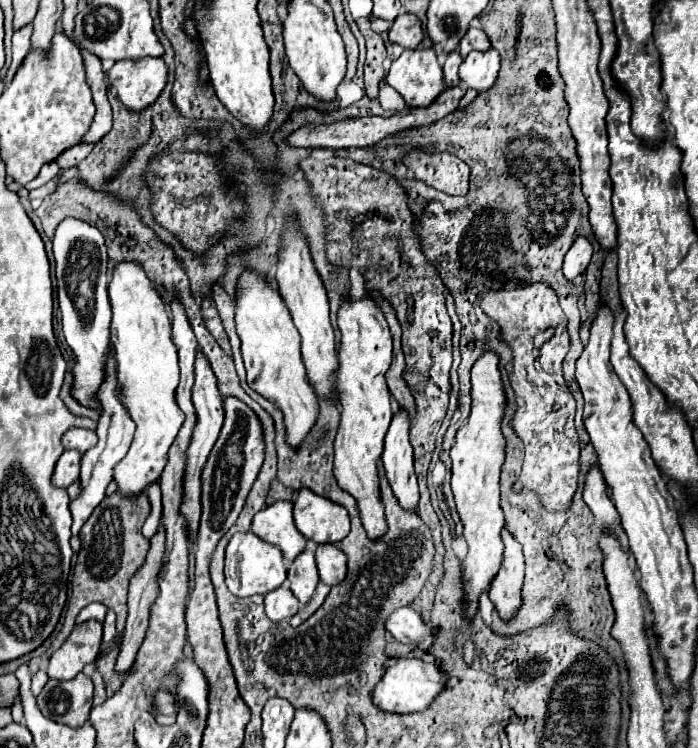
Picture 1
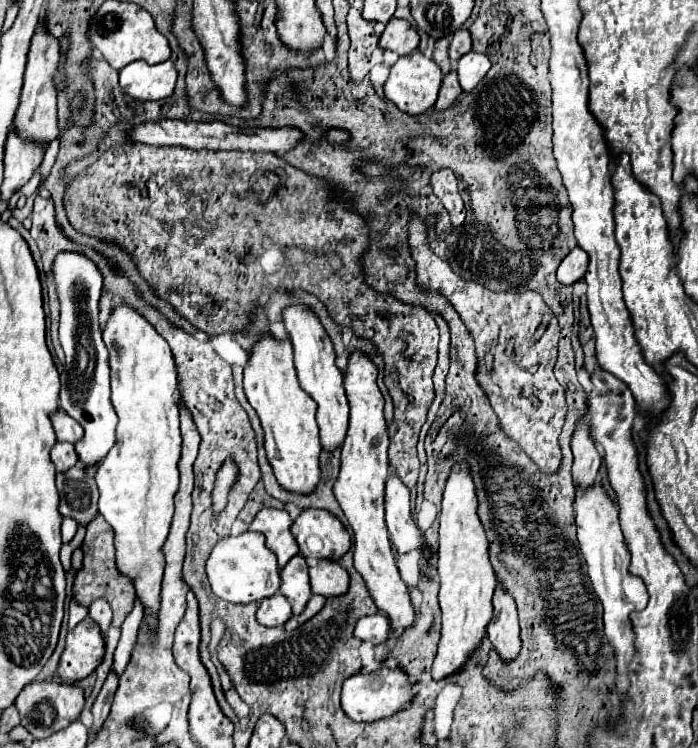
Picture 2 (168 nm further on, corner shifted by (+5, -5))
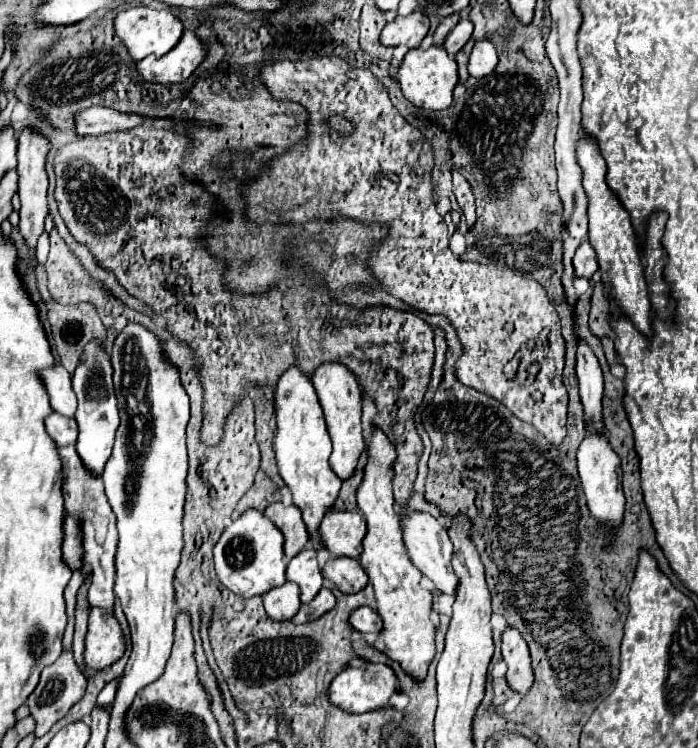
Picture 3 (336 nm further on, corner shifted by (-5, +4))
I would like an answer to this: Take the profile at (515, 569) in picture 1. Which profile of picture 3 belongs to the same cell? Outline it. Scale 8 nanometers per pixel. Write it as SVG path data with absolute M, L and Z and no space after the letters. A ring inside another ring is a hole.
M510 626L502 632L502 658L508 664L506 680L510 688L524 694L532 684L532 666L530 666L530 652L524 636L518 628Z

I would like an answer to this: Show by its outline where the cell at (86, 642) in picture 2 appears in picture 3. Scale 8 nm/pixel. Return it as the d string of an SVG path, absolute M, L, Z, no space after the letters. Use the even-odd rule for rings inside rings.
M90 608L86 648L84 648L86 668L102 670L114 664L122 656L124 648L126 646L124 646L122 630L114 614L102 608Z

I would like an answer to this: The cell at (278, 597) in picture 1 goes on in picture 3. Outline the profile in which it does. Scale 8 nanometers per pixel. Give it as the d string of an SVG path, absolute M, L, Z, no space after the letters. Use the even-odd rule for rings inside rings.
M286 582L264 596L264 608L272 620L290 620L300 610L300 588Z

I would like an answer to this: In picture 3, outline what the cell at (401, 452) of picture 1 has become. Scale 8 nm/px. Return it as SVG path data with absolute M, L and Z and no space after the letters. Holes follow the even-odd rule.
M406 506L406 510L398 508L398 518L402 522L402 534L404 534L406 554L412 560L412 564L424 576L428 576L440 592L454 594L458 578L454 576L452 564L450 564L450 560L452 560L452 542L448 538L448 530L434 516L430 516L426 512L420 512L420 510L412 510L408 506Z

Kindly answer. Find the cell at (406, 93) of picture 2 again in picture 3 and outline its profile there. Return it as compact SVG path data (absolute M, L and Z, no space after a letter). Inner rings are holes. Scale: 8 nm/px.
M430 46L428 50L422 50L422 48L408 50L398 70L398 84L402 88L404 98L414 106L426 108L426 110L444 110L450 106L452 90L458 84L456 60L450 58L448 52L438 46Z

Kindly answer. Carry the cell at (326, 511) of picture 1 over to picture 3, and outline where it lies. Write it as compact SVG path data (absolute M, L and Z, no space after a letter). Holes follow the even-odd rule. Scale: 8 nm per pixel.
M326 512L318 534L322 544L334 556L358 558L362 554L362 540L366 536L366 522L356 512Z

